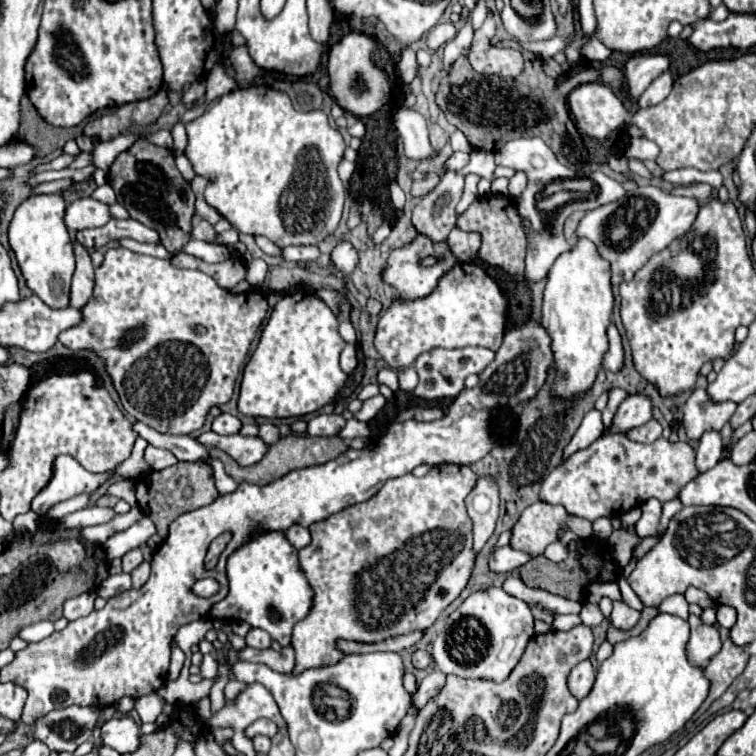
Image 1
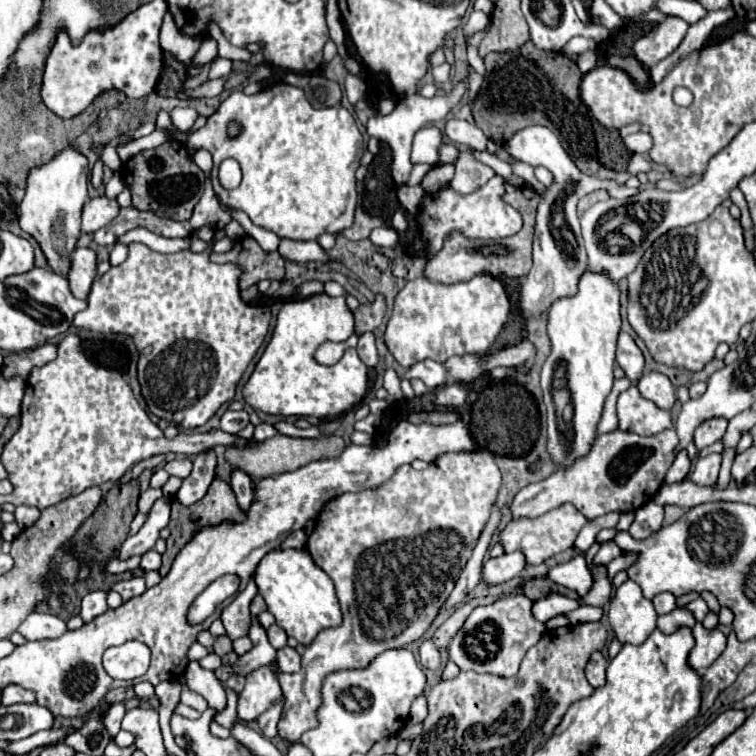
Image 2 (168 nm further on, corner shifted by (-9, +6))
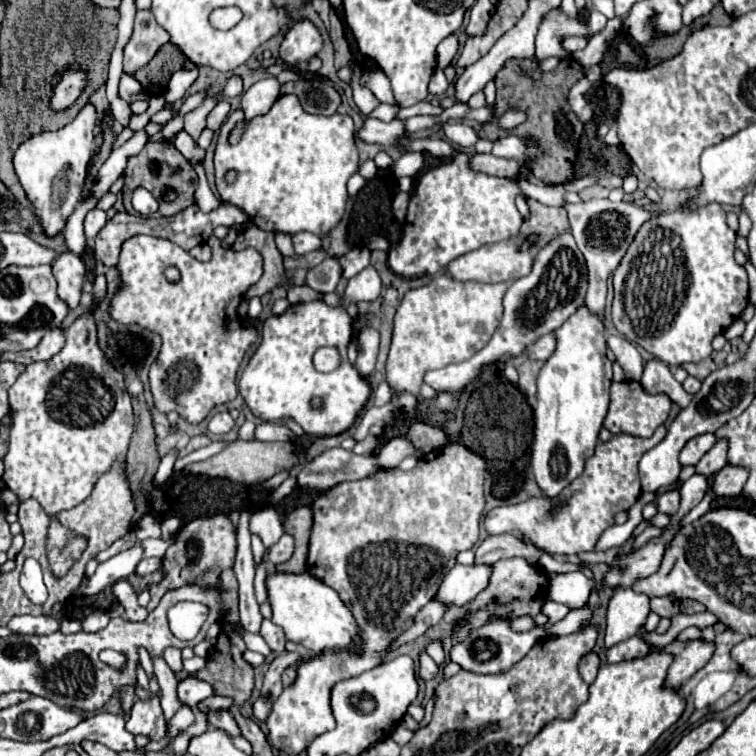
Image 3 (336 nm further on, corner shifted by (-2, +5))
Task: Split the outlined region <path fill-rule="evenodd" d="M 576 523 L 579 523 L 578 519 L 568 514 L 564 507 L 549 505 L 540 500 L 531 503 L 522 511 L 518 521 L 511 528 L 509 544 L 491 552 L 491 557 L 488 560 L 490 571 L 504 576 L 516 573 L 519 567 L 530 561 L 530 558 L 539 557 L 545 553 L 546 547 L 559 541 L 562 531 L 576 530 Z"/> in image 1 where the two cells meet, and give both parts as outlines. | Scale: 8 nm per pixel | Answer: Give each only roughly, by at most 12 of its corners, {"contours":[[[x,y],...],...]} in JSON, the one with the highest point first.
{"contours":[[[536,501],[511,528],[509,547],[531,558],[579,523],[564,507]],[[509,547],[491,552],[488,567],[508,576],[530,561],[531,555]]]}

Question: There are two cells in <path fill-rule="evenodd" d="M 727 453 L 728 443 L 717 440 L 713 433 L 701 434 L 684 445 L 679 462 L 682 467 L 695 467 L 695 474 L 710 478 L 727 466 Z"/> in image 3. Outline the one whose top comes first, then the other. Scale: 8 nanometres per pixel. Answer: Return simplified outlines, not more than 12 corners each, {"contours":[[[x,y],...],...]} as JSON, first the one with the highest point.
{"contours":[[[701,434],[679,454],[682,467],[695,467],[714,447],[716,436]],[[717,440],[696,463],[695,474],[714,476],[729,463],[728,443]]]}

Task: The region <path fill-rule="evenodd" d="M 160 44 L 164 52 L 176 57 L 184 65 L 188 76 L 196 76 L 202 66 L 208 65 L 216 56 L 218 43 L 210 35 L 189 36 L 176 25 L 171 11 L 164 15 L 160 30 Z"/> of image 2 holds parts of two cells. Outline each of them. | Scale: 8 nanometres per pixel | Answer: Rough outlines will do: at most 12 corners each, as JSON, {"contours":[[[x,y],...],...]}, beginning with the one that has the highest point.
{"contours":[[[171,11],[164,15],[160,44],[164,52],[184,65],[188,76],[202,36],[189,36],[176,25]],[[206,35],[194,65],[208,65],[217,56],[216,38]]]}

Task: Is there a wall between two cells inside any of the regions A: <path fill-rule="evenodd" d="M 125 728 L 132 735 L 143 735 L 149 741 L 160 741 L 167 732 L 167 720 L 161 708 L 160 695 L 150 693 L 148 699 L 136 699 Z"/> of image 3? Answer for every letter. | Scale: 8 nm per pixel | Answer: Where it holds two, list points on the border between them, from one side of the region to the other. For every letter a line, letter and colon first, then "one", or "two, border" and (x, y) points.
A: one

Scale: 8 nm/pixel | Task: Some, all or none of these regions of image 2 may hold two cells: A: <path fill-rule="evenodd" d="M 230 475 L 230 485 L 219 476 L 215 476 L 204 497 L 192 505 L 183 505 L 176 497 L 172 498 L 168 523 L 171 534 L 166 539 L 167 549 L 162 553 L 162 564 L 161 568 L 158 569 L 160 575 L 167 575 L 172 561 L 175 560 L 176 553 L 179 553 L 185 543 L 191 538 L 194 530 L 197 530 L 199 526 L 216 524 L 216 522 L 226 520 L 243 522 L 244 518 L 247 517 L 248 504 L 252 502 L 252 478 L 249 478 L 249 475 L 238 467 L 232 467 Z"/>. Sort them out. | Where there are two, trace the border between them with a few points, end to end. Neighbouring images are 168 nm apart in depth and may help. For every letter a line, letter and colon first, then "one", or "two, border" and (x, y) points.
A: two, border (230, 485), (234, 492), (236, 503), (245, 512)

